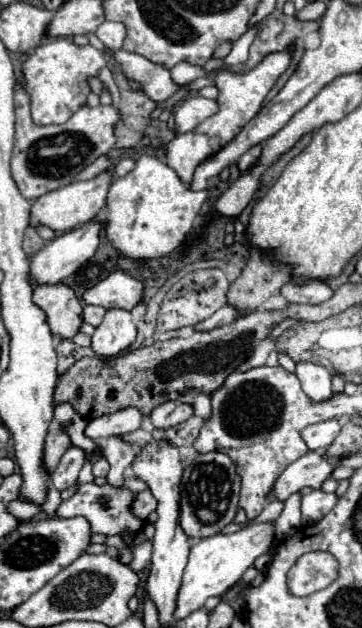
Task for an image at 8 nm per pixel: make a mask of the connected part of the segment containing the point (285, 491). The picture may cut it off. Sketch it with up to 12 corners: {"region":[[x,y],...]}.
{"region":[[307,452],[275,480],[269,500],[319,488],[339,464]]}

